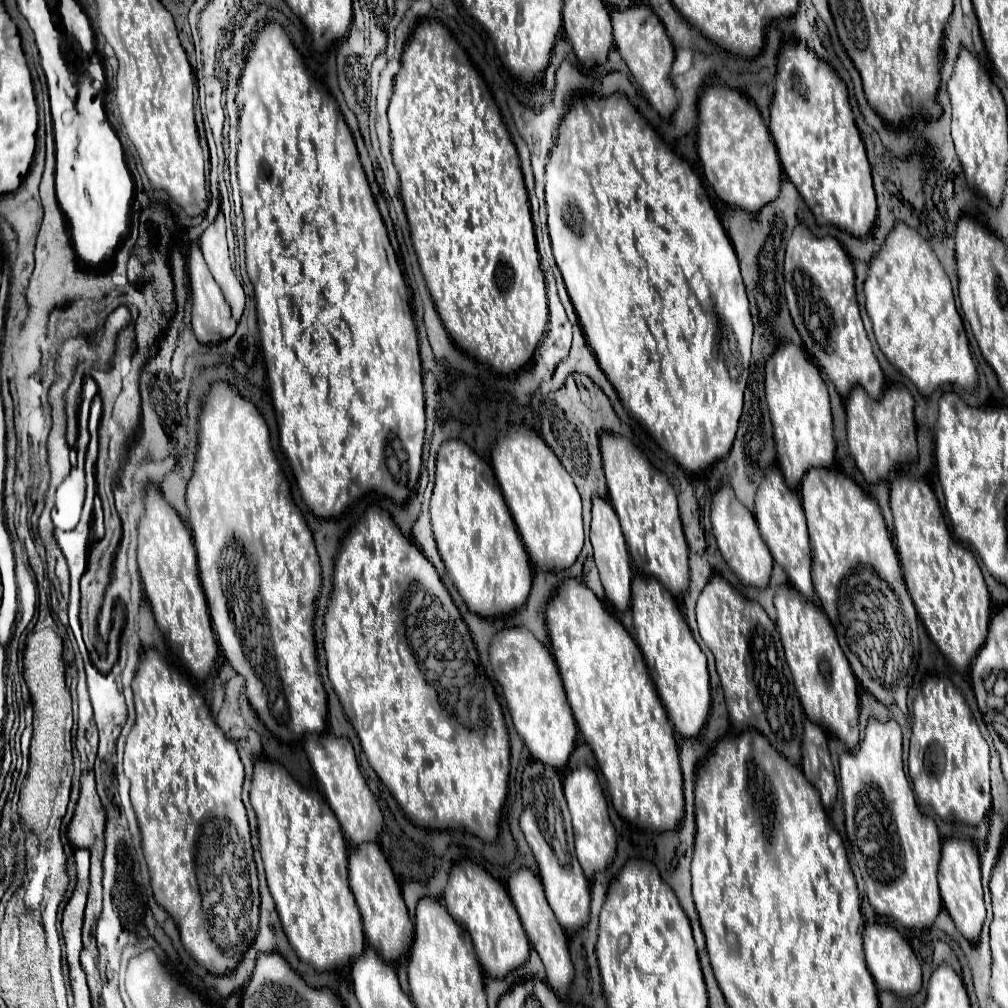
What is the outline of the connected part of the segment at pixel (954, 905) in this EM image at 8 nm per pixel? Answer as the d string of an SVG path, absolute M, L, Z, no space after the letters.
M947 838L943 840L941 862L939 862L939 888L945 910L951 914L957 930L971 942L981 934L985 922L983 906L983 886L981 886L981 862L975 844L967 838Z

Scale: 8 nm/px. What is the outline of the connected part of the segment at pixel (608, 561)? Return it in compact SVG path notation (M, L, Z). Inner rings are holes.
M595 496L593 498L593 522L591 522L591 544L595 552L595 566L601 574L601 582L605 588L607 600L623 612L629 606L631 600L631 562L629 562L629 552L625 548L625 538L617 520L617 514L613 512L613 506L605 500Z

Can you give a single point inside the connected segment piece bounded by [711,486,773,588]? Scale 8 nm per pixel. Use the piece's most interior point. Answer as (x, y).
(734, 529)

